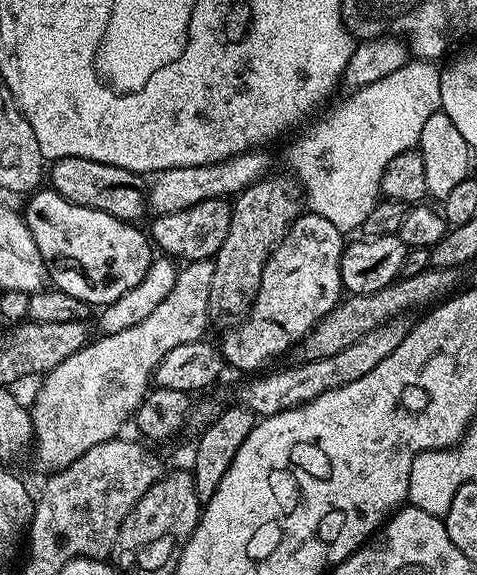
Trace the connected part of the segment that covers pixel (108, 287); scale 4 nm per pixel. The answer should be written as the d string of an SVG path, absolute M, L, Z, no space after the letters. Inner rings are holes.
M51 189L37 190L29 199L32 200L22 214L44 259L47 274L51 282L52 279L56 282L55 290L70 293L70 297L78 297L89 305L107 305L118 301L122 293L130 293L146 277L154 247L149 236L136 228L139 226L116 219L110 213L74 205Z

